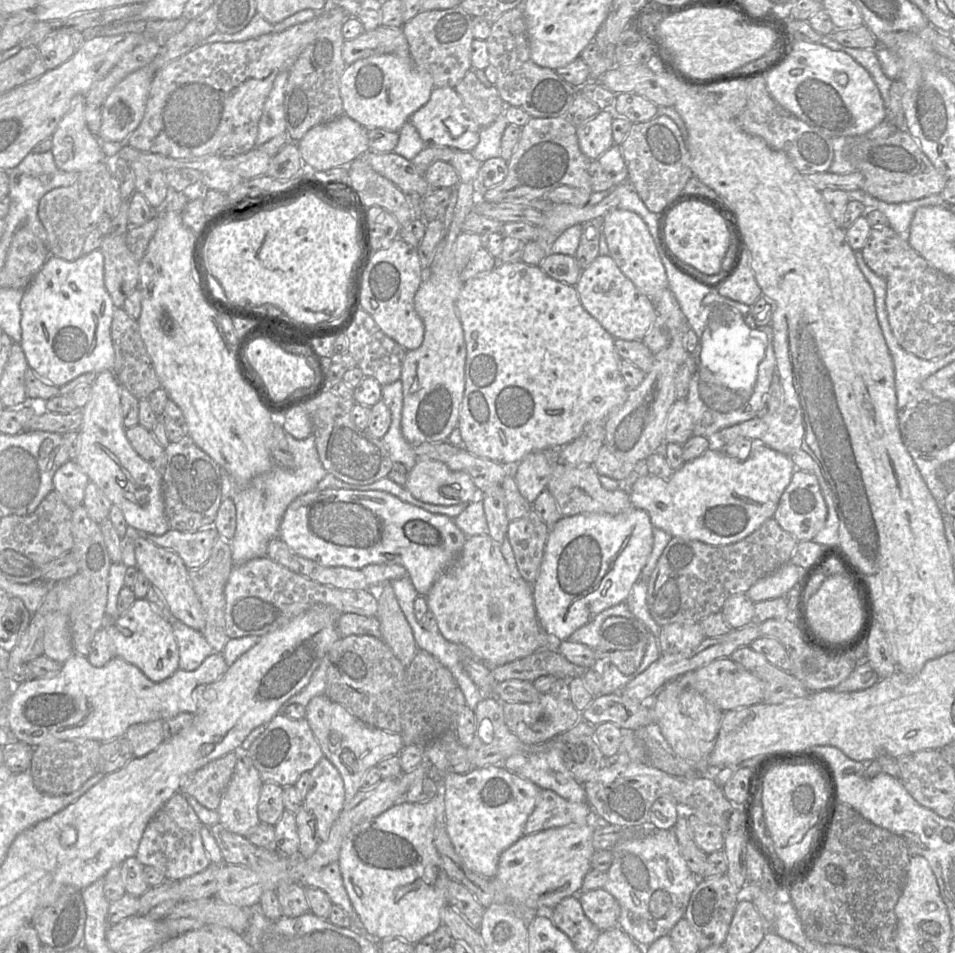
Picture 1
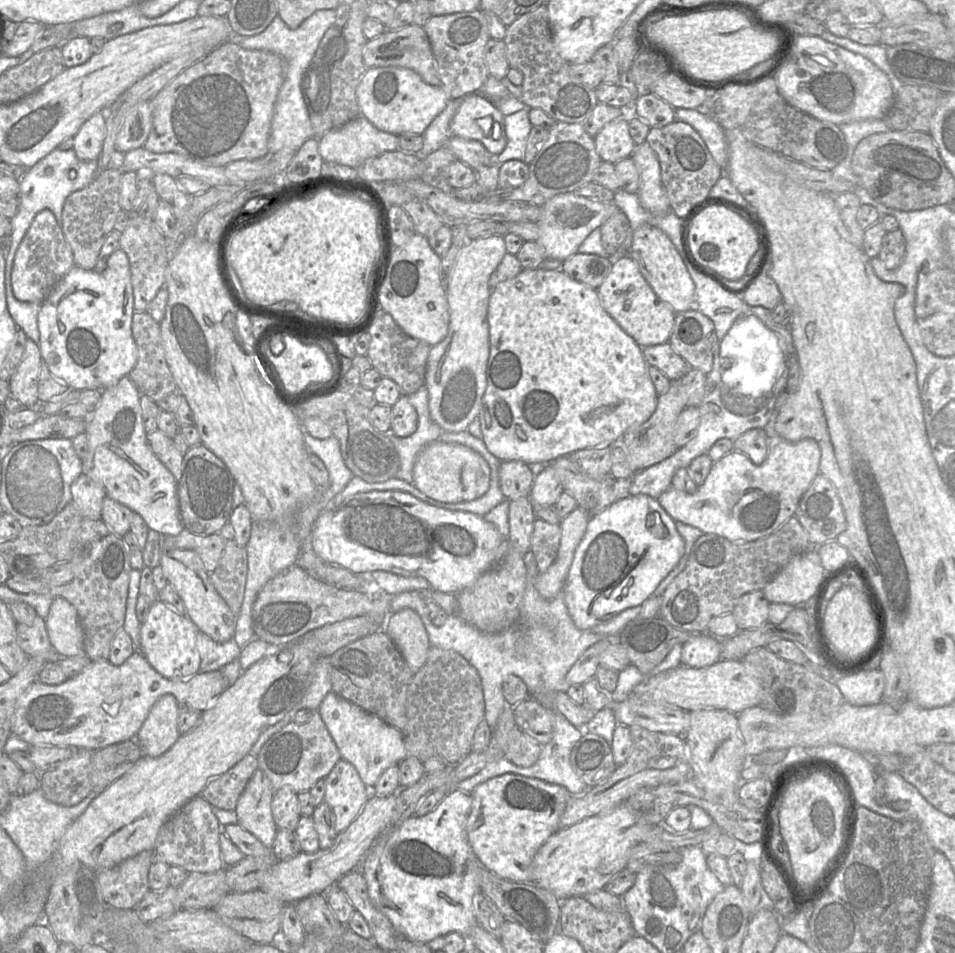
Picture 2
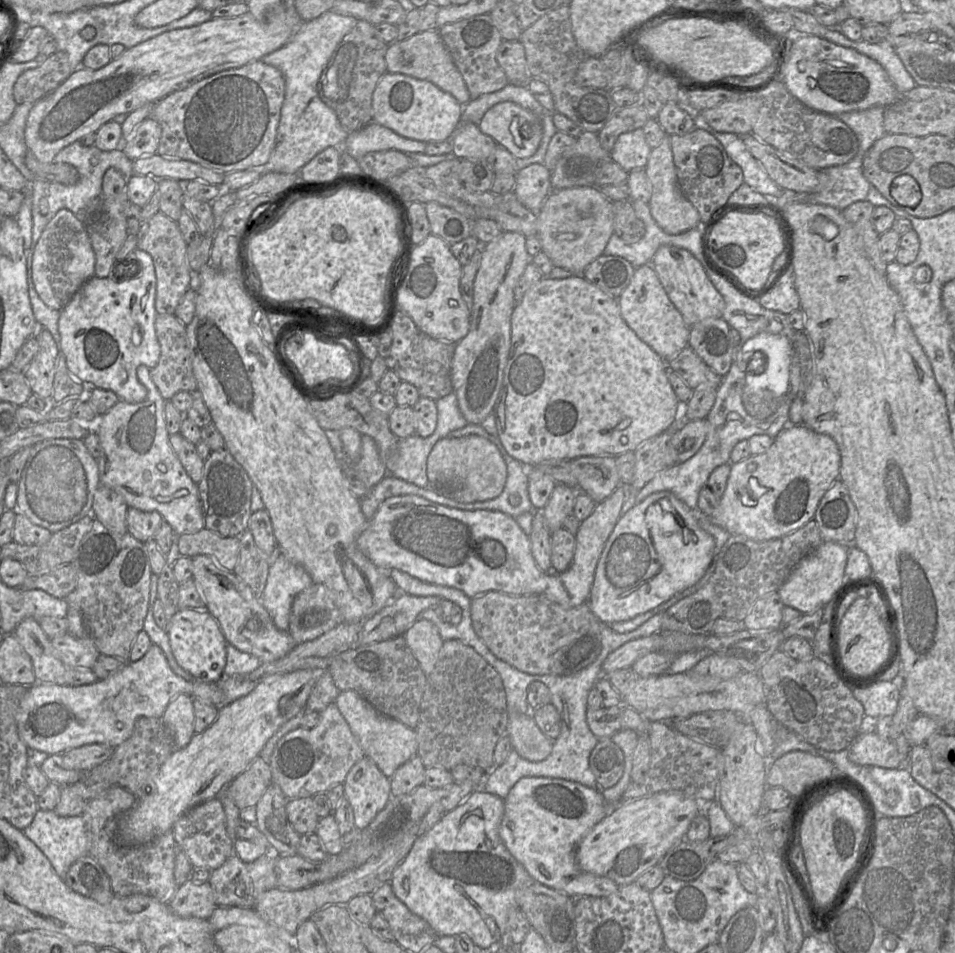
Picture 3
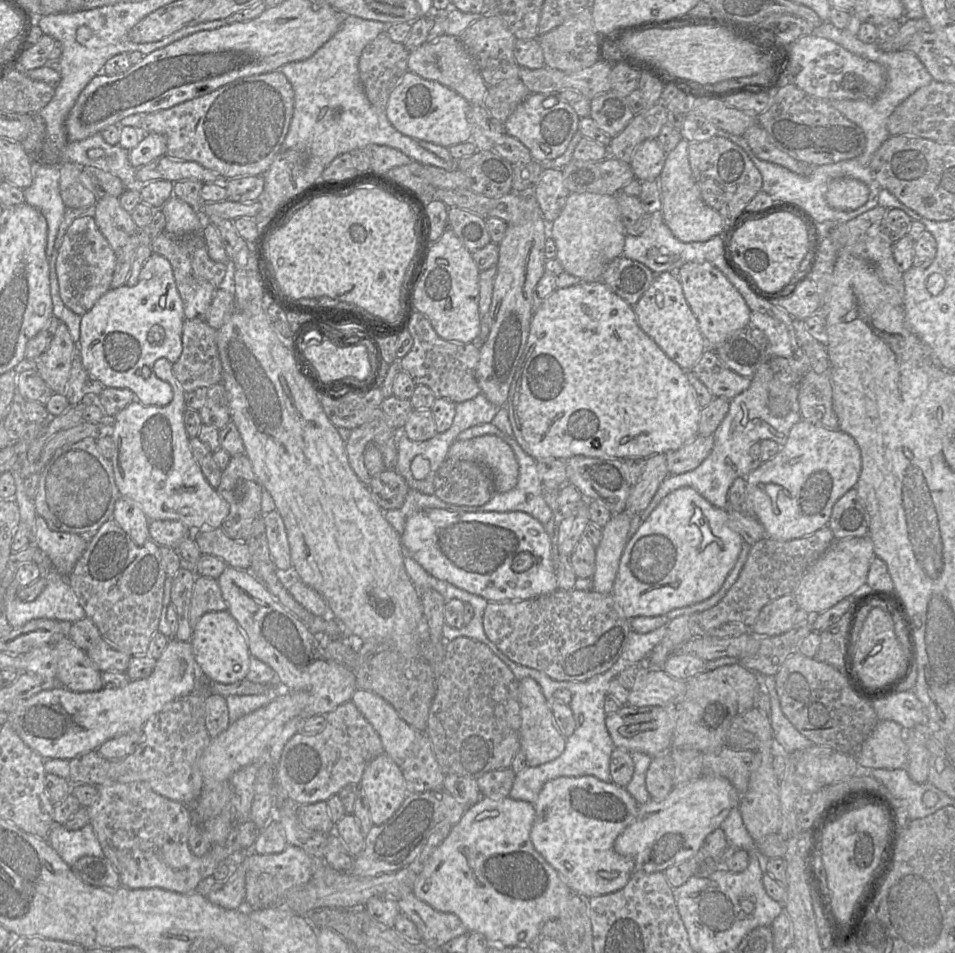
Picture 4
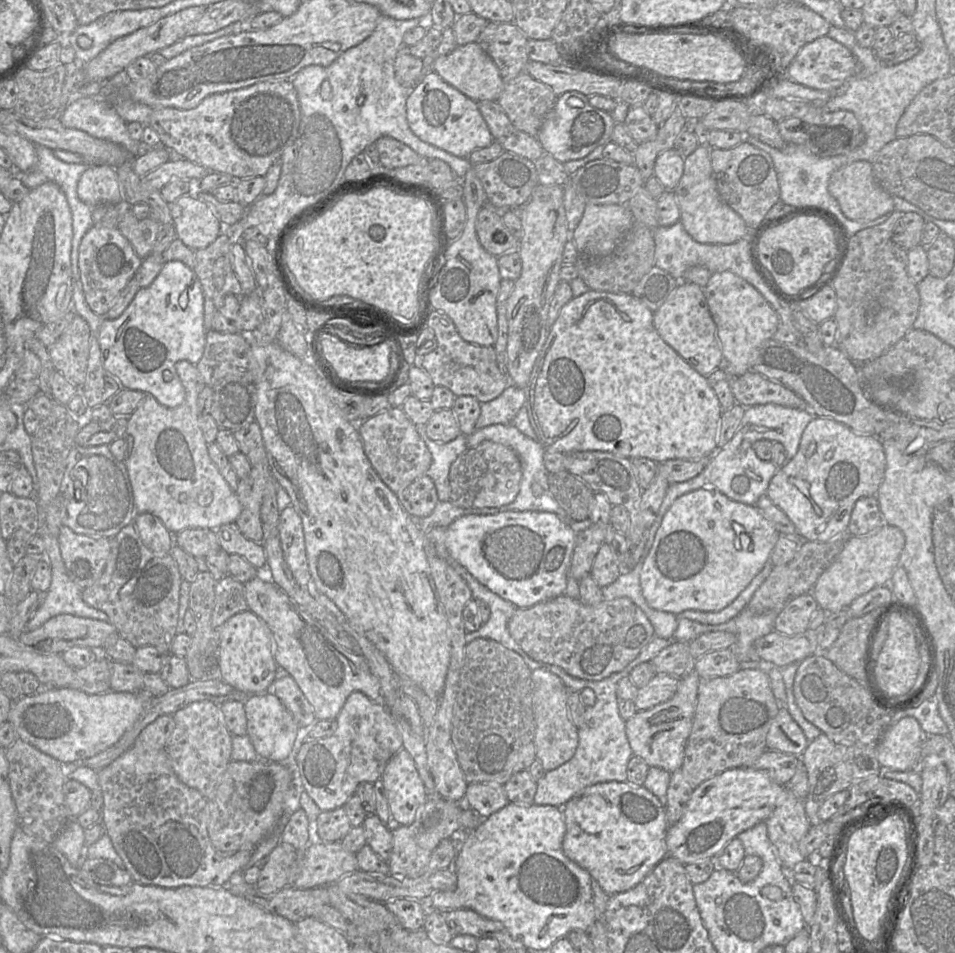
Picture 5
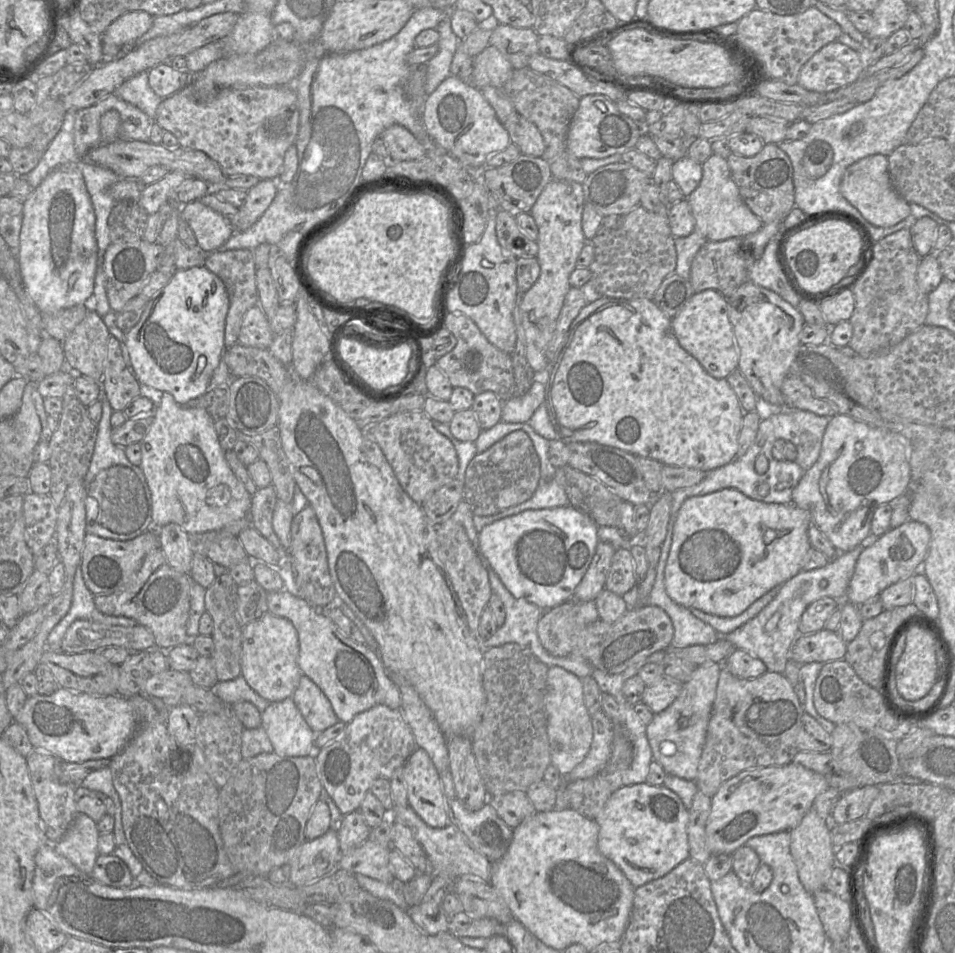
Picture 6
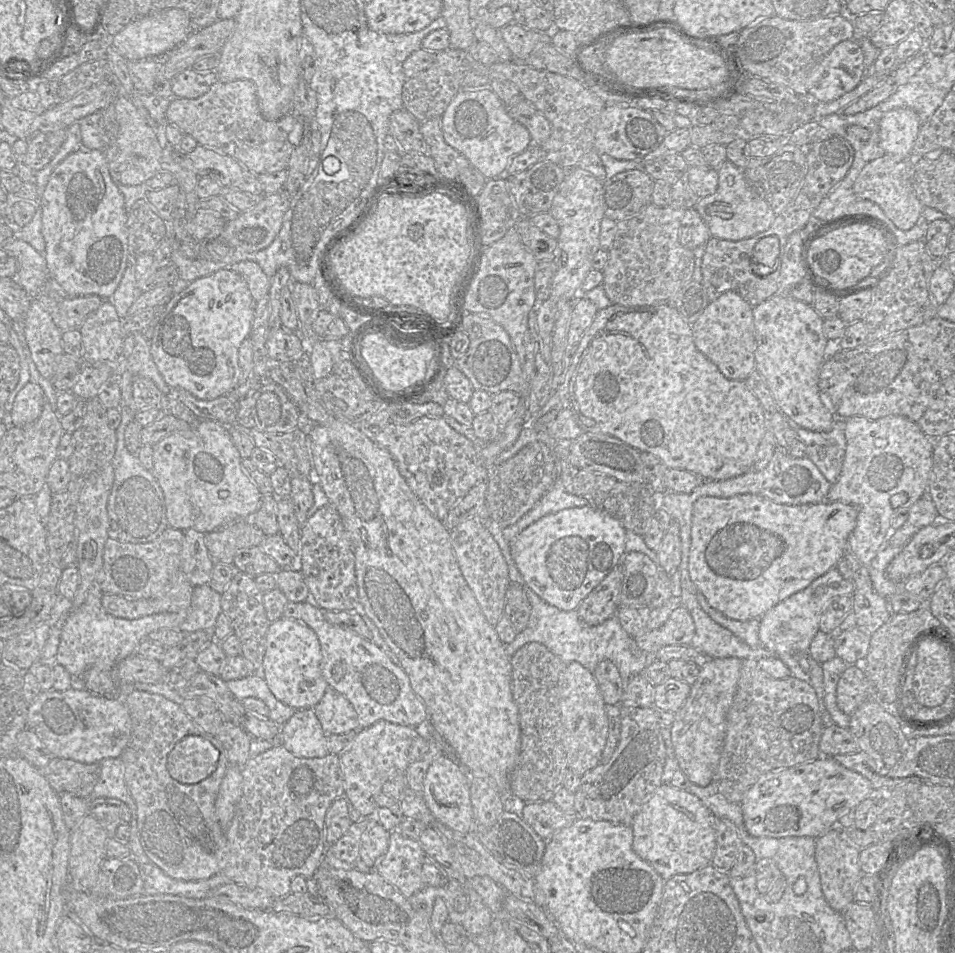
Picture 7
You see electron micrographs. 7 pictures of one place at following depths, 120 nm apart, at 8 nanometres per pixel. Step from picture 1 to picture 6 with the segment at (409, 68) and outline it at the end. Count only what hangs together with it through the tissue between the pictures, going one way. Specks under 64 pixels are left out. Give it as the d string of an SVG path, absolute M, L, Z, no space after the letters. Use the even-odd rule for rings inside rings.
M450 75L426 96L421 120L428 136L438 147L449 152L464 165L485 167L489 156L503 151L511 144L507 129L497 118L481 89L456 76Z

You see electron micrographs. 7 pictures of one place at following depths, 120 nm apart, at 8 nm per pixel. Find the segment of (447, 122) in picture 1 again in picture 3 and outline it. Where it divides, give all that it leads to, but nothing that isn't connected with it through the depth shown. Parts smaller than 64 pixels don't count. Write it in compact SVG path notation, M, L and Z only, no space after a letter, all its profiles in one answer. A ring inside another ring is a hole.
M509 101L498 103L488 109L479 121L478 127L516 158L528 158L534 155L541 143L549 143L551 137L558 132L553 125L550 112L546 112L542 117L536 112Z

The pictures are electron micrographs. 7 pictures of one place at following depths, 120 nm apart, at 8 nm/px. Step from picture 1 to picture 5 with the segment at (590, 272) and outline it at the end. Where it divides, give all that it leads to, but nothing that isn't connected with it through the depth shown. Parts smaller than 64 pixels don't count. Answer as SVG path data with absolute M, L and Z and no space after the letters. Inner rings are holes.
M680 281L666 302L654 312L653 324L661 338L702 376L707 378L722 368L721 343L702 287Z

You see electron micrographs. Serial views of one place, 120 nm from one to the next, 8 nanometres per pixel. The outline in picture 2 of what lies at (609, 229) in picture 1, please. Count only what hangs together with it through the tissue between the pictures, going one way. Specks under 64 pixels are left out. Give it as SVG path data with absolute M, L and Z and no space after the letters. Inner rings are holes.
M654 225L633 230L628 256L633 259L654 293L676 313L696 310L695 285L688 268L672 241Z

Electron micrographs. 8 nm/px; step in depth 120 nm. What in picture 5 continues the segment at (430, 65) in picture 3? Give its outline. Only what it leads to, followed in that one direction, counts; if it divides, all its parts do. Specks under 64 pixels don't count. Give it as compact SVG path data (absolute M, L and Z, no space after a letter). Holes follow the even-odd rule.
M476 42L457 46L449 54L438 56L433 63L432 71L476 102L497 100L505 85L495 62Z

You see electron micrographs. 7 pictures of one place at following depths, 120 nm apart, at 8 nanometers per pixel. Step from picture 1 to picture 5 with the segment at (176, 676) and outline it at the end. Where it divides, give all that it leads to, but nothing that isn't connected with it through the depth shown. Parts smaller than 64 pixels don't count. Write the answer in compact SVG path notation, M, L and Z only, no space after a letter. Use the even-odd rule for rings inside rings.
M54 687L33 695L23 695L14 700L8 723L12 724L22 741L53 757L58 762L81 763L115 745L144 714L155 698L157 697L153 697L148 692L87 694L69 687Z

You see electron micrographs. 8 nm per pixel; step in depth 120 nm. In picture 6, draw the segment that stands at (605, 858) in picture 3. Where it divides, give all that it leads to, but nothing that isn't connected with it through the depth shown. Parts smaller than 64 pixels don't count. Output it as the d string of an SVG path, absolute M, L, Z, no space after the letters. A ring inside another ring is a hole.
M796 763L743 771L723 783L711 797L706 847L712 855L732 854L752 837L791 831L812 809L817 796L828 789L827 776Z

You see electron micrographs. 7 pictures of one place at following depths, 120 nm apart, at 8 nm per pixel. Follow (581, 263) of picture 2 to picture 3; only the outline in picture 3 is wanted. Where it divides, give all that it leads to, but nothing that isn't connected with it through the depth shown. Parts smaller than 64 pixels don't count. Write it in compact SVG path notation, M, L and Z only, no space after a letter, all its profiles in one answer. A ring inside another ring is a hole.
M601 255L582 272L582 276L603 292L618 298L630 284L636 267L626 259Z

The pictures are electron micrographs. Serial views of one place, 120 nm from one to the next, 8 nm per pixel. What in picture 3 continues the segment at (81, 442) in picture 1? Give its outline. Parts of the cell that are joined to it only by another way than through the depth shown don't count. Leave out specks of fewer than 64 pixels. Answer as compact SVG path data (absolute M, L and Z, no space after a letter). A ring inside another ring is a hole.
M137 368L139 381L147 388L145 400L129 403L119 400L103 414L96 433L103 450L97 459L99 479L122 496L129 508L157 512L173 531L188 534L204 529L198 487L189 477L169 443L165 422L166 401L150 378L150 368Z

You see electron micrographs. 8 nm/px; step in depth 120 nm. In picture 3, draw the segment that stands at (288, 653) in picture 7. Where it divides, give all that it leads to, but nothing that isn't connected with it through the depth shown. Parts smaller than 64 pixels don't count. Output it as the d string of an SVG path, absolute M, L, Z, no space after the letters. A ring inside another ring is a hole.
M179 609L170 618L165 631L168 634L170 649L177 664L196 681L217 683L223 677L228 643L218 622L208 611Z

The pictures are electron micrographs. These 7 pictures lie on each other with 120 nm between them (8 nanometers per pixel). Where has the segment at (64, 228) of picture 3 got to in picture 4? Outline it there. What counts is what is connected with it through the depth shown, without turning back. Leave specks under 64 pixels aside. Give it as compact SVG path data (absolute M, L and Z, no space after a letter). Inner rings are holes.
M76 218L67 228L57 249L55 272L62 302L73 312L83 315L111 289L117 263L116 252L99 230L95 219Z

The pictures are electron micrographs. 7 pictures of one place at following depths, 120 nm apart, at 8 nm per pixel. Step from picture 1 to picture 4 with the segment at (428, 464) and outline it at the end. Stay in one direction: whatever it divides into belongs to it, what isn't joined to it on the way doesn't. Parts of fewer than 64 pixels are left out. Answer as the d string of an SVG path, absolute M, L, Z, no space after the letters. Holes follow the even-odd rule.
M485 435L468 440L456 440L450 446L446 460L476 461L486 465L492 474L496 493L515 487L519 465L512 448L502 439Z

